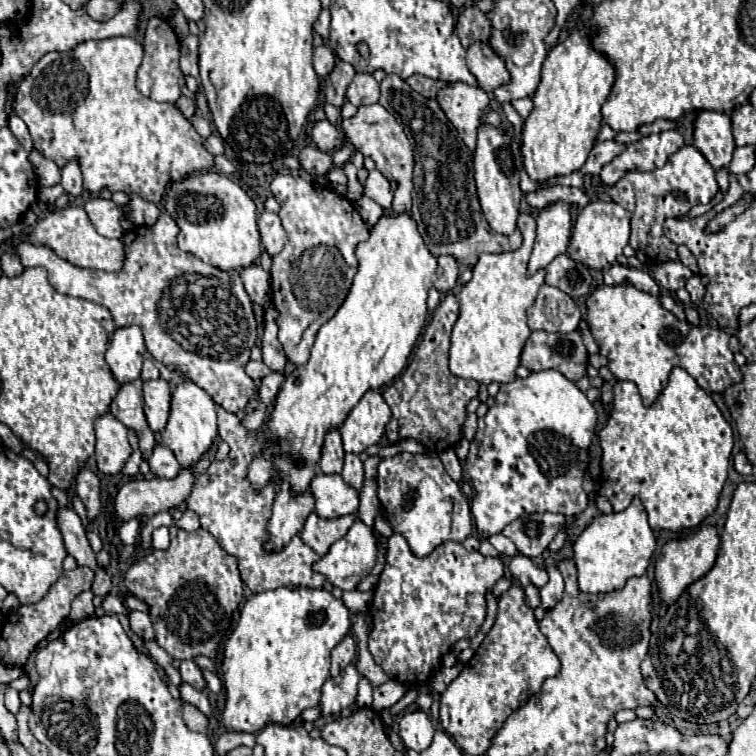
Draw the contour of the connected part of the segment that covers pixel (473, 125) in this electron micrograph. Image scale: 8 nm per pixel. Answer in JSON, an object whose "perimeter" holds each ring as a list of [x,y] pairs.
{"perimeter":[[[451,82],[437,92],[437,102],[447,114],[449,122],[457,128],[465,146],[475,150],[477,126],[481,124],[483,108],[489,104],[487,92],[463,82]]]}

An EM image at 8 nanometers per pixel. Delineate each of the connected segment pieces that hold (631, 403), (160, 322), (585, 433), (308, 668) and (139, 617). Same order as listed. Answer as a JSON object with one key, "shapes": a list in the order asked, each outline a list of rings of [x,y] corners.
{"shapes":[[[[675,366],[671,370],[667,386],[651,406],[643,406],[639,390],[633,382],[615,382],[613,412],[599,432],[599,442],[603,448],[603,458],[601,486],[597,494],[605,496],[615,512],[625,510],[631,504],[631,498],[639,496],[653,530],[661,528],[679,532],[699,526],[703,518],[713,514],[713,510],[717,508],[721,488],[727,480],[727,468],[733,450],[733,430],[713,398],[703,388],[699,388],[683,368]]],[[[163,212],[153,226],[135,226],[133,230],[129,230],[123,236],[125,264],[121,272],[79,268],[59,258],[51,248],[35,246],[31,242],[19,242],[17,254],[25,268],[43,266],[49,274],[51,286],[57,292],[67,296],[79,296],[105,306],[113,314],[113,320],[119,328],[129,324],[141,326],[145,346],[157,362],[169,364],[169,368],[181,372],[185,380],[201,386],[227,412],[237,414],[257,394],[255,382],[245,374],[245,364],[249,362],[251,346],[255,346],[257,342],[257,324],[255,324],[251,300],[235,270],[223,272],[219,268],[203,264],[197,256],[179,250],[177,234],[179,234],[179,226],[175,224],[175,220],[171,220],[171,216],[167,216],[167,212]]],[[[549,368],[531,372],[527,378],[517,378],[511,384],[501,384],[495,404],[489,412],[479,418],[479,428],[471,440],[469,456],[465,460],[467,474],[475,488],[475,498],[471,502],[471,516],[475,520],[477,532],[483,538],[499,534],[507,524],[523,514],[535,512],[557,512],[565,516],[577,516],[587,508],[587,494],[583,492],[583,476],[589,464],[589,446],[595,436],[597,412],[581,392],[575,382],[567,380],[561,372]]],[[[277,588],[261,594],[253,594],[241,608],[237,628],[225,642],[225,656],[221,664],[223,686],[227,690],[223,726],[237,732],[259,732],[267,724],[291,724],[305,708],[313,708],[319,702],[321,686],[331,676],[329,656],[331,650],[351,630],[351,614],[341,598],[335,598],[325,588]]],[[[129,612],[129,622],[131,622],[131,630],[143,638],[143,640],[153,640],[155,638],[155,632],[153,632],[153,626],[151,626],[151,620],[149,620],[149,614],[147,612]]]]}

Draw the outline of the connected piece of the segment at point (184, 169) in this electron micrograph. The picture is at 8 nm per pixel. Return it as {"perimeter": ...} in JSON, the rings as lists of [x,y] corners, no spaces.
{"perimeter":[[[131,36],[83,42],[71,52],[51,52],[19,82],[13,110],[27,124],[35,148],[45,158],[51,158],[59,168],[71,160],[79,162],[87,192],[99,194],[103,188],[111,192],[123,190],[159,204],[169,184],[183,180],[191,172],[213,168],[213,156],[203,148],[203,138],[175,104],[155,102],[135,88],[135,72],[141,66],[141,58],[143,46]]]}

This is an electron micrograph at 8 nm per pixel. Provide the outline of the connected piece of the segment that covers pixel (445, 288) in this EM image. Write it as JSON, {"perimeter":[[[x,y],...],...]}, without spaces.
{"perimeter":[[[439,256],[439,268],[437,268],[435,288],[441,294],[447,294],[455,286],[459,270],[461,270],[461,266],[459,266],[459,262],[453,256]]]}

